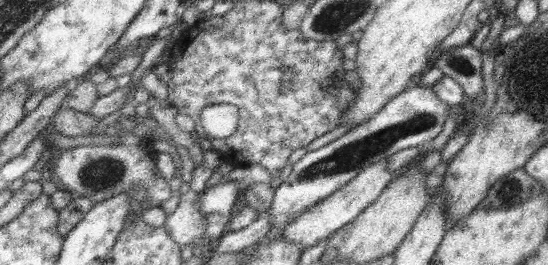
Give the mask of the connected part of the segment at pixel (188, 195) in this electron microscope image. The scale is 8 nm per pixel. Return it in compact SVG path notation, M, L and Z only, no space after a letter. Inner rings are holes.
M188 190L180 196L178 206L166 215L166 234L179 246L192 243L202 237L205 229L203 216L197 208L197 194Z

